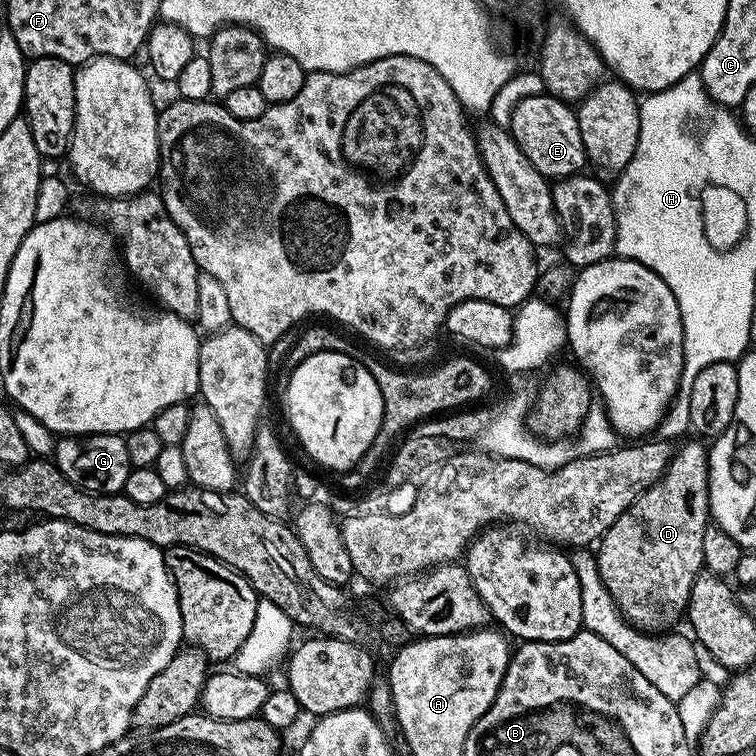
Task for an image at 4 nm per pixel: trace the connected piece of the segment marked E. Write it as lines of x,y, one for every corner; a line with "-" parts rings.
539,94
524,96
512,108
510,131
516,145
530,158
534,170
546,178
574,176
580,167
588,164
588,155
582,146
582,130
578,126
576,108
571,103
559,100
557,96

